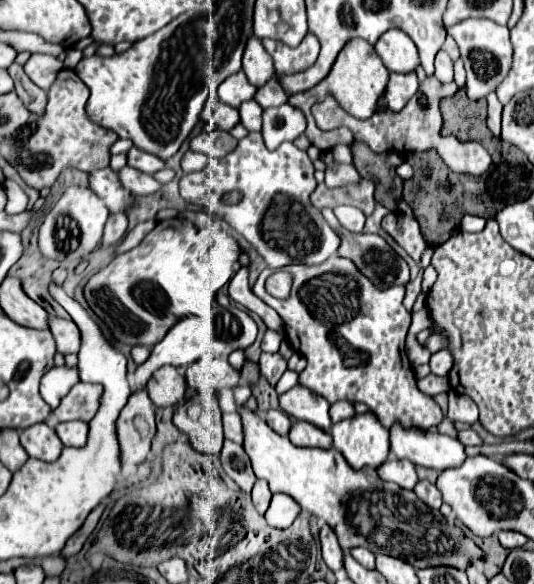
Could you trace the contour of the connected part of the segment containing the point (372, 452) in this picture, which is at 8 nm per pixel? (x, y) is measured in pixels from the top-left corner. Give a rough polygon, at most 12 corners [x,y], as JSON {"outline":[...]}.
{"outline":[[368,414],[330,430],[352,468],[378,468],[390,432]]}

